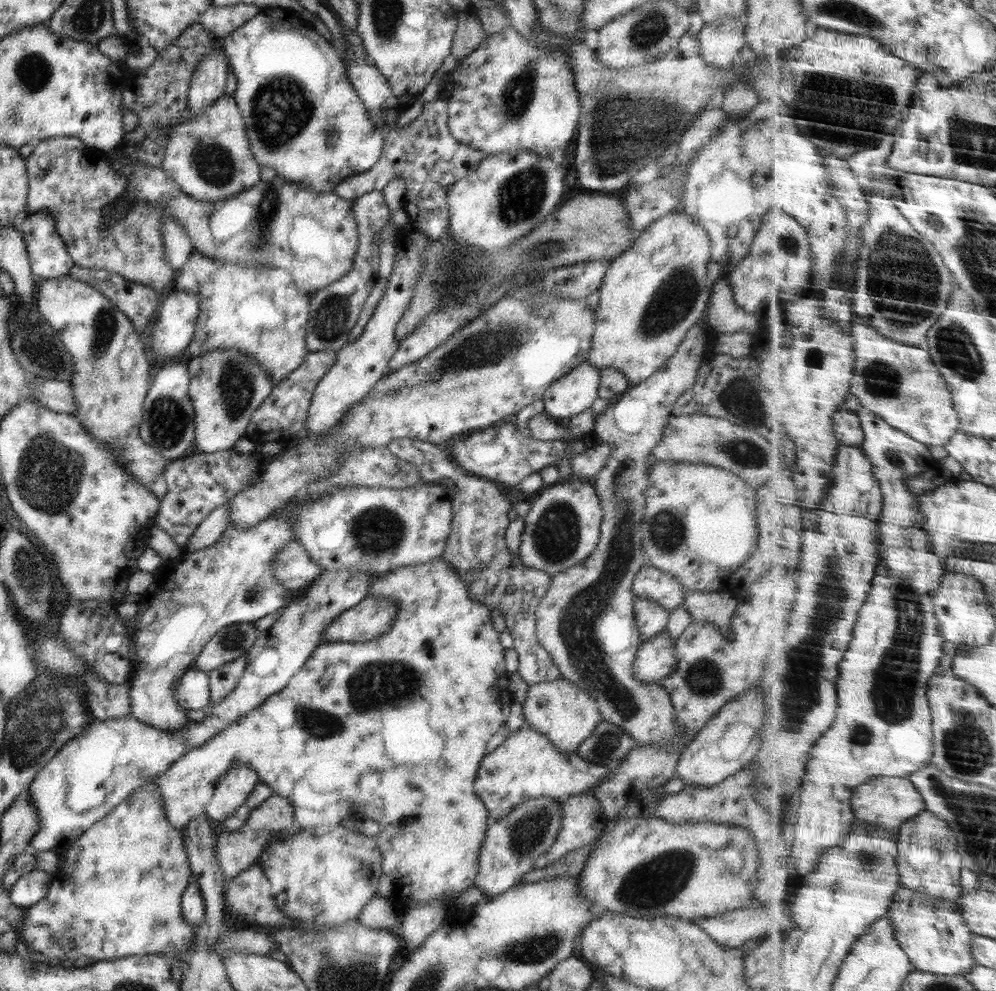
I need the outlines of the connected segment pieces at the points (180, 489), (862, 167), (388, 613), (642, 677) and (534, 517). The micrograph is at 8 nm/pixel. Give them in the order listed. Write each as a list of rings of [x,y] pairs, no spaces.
[[[234,449],[211,454],[191,451],[184,458],[167,462],[163,475],[168,483],[168,490],[160,501],[155,519],[157,527],[165,530],[182,548],[182,552],[186,552],[188,539],[200,524],[200,510],[202,518],[210,514],[210,510],[202,509],[202,496],[212,496],[212,492],[232,492],[233,495],[238,495],[246,489],[246,483],[253,477],[255,470],[256,461],[248,460],[248,456],[240,456]]]
[[[894,135],[886,136],[880,143],[878,148],[872,148],[858,152],[854,156],[850,156],[847,159],[850,168],[854,170],[854,173],[858,176],[867,176],[874,179],[890,179],[890,177],[902,178],[906,176],[906,172],[902,170],[894,170],[886,166],[888,164],[887,157],[892,152],[894,143]]]
[[[368,595],[332,621],[323,630],[321,642],[371,641],[389,631],[396,613],[397,606],[392,601]]]
[[[667,629],[654,638],[641,643],[633,662],[633,676],[640,682],[658,683],[675,669],[675,641],[670,639]]]
[[[572,478],[544,488],[530,504],[529,513],[522,518],[525,527],[519,546],[521,562],[552,577],[590,557],[601,533],[603,510],[599,504],[598,493],[589,480]]]

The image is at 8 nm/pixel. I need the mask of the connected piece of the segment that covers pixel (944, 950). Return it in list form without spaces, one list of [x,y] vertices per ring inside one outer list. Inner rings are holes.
[[[904,886],[895,896],[895,903],[888,912],[888,920],[894,922],[896,940],[911,956],[915,970],[938,975],[968,975],[979,961],[974,956],[976,933],[963,916],[961,899],[942,899],[932,894],[912,890]]]

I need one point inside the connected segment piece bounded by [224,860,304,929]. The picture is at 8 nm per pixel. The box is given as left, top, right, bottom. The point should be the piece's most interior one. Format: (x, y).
(248, 899)

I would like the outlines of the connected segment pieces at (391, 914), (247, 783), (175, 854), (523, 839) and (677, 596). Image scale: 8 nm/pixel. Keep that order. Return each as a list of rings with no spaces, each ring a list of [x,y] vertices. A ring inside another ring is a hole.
[[[375,893],[370,902],[364,906],[359,915],[358,923],[372,929],[388,929],[392,933],[401,933],[404,920],[402,913],[397,912],[394,905],[390,905],[384,897]]]
[[[237,762],[235,767],[216,785],[210,804],[205,809],[212,825],[218,827],[239,806],[259,783],[257,772],[247,762]]]
[[[155,780],[152,783],[146,783],[142,788],[135,790],[124,802],[115,806],[106,816],[103,816],[102,820],[92,824],[75,843],[71,843],[70,848],[62,857],[60,868],[53,874],[54,877],[46,896],[38,904],[29,906],[26,918],[24,918],[24,926],[22,926],[22,934],[19,934],[19,939],[26,943],[26,947],[35,956],[42,958],[46,963],[60,964],[75,962],[79,956],[92,957],[95,962],[144,954],[177,954],[184,959],[185,950],[195,936],[193,928],[186,923],[181,912],[182,895],[188,886],[191,870],[182,833],[170,826],[162,806],[159,799],[159,786]]]
[[[538,797],[525,800],[517,804],[504,818],[498,820],[489,819],[484,843],[480,847],[478,857],[477,877],[475,885],[485,894],[485,900],[492,899],[495,895],[502,894],[508,889],[523,884],[523,876],[536,867],[536,860],[543,858],[554,844],[562,820],[561,803],[548,797]]]
[[[645,565],[636,573],[631,591],[635,598],[652,600],[668,611],[678,608],[683,603],[686,592],[676,577],[650,565]]]

